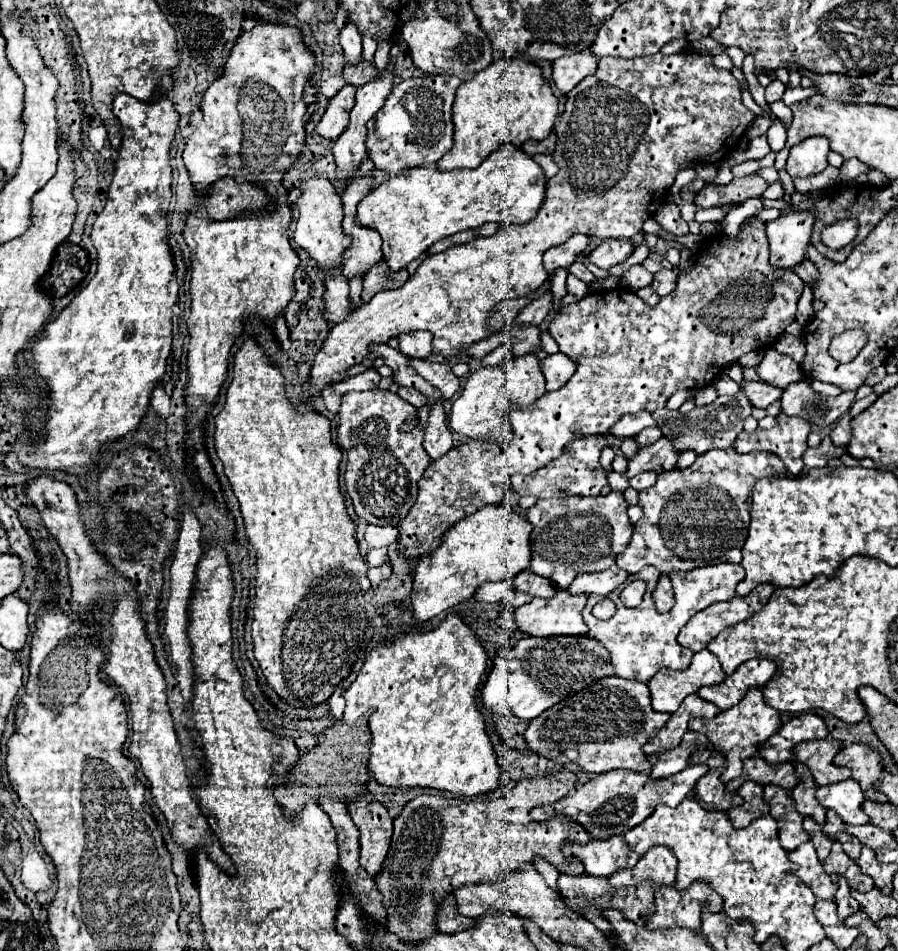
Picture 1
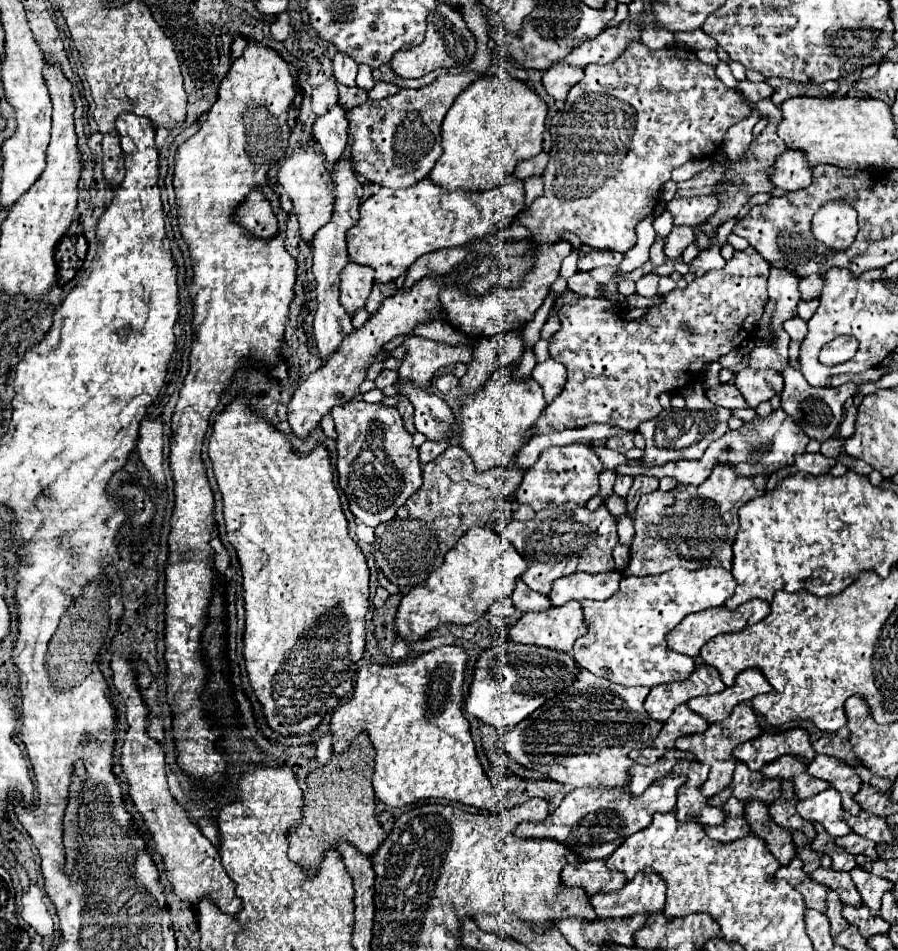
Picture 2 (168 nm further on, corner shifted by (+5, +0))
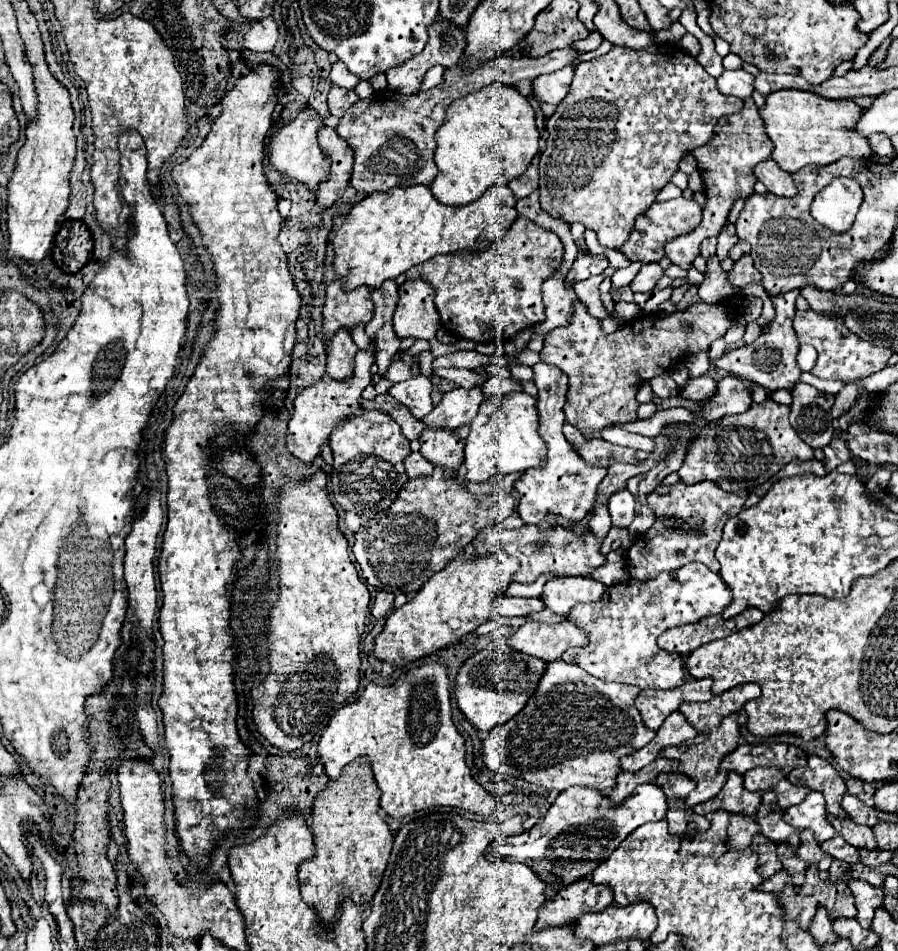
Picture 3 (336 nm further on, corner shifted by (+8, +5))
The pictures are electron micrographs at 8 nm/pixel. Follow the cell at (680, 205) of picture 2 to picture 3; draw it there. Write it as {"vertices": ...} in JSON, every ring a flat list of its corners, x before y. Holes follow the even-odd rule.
{"vertices":[[678,197,678,199,672,199,672,201,664,201,664,203,654,201,648,207,648,211,636,219,636,223,634,223,636,237,630,235,630,239,618,251,624,253,630,261,656,263,664,257,664,243,668,243,674,237,690,233,692,229,696,229,700,225,700,221,702,221,702,209,692,199]]}

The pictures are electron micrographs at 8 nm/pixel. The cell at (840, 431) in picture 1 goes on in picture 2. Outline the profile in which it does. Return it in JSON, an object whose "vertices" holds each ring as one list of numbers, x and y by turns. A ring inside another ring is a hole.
{"vertices":[[833,436,821,444,821,454,829,456,829,458,837,458,841,454,841,448,843,448,843,438]]}

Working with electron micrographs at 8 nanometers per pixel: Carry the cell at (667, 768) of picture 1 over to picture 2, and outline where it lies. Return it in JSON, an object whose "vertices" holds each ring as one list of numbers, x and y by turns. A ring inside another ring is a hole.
{"vertices":[[633,764,633,766,631,766,631,784,629,784,631,794,633,794,633,796,643,794,655,780,663,778,661,772,663,772,663,770,659,768,659,764,649,764,649,766]]}

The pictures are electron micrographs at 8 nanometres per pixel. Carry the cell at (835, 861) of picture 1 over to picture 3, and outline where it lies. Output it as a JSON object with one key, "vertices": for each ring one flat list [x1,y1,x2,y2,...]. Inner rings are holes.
{"vertices":[[808,867,804,885,798,891,800,895,814,895,818,899,818,905,828,911,828,917,834,919,852,919,856,917,856,907,852,893,848,891,846,883,832,883,832,881,822,881,818,877,816,867]]}

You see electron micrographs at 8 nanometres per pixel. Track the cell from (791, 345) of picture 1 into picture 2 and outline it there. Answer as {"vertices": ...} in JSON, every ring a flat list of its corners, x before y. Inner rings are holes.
{"vertices":[[789,362,783,370,783,378,785,378,785,388,781,392,781,408,795,420,795,424,799,424,809,438,815,438,819,442,835,436,843,420,843,404,849,396,855,396,859,384,845,382,843,386,837,388,815,388,807,384,803,374,797,368,793,368]]}

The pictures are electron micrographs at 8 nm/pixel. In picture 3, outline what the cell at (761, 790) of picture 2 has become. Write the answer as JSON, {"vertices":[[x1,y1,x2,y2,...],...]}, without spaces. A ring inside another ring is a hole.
{"vertices":[[728,775,726,785,722,791,712,799,712,811,726,811,726,813,740,813,752,817,762,803,760,793,750,793,740,787,740,775]]}

